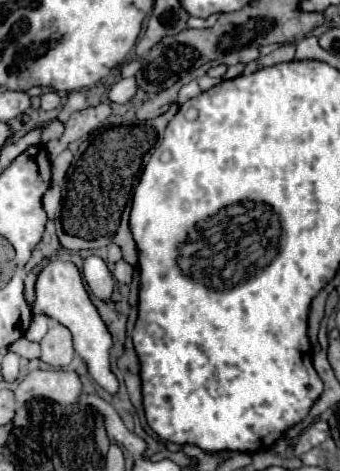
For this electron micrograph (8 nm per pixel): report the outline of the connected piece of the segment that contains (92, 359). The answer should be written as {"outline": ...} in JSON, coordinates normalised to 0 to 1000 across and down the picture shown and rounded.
{"outline":[[[168,554],[156,563],[138,563],[109,588],[103,618],[109,618],[109,635],[97,643],[97,656],[103,656],[97,665],[126,665],[150,677],[168,677],[179,690],[191,690],[215,707],[221,745],[256,771],[262,796],[285,809],[285,817],[297,817],[309,830],[338,839],[350,830],[350,809],[338,792],[326,792],[326,771],[321,771],[321,745],[332,737],[332,720],[285,652],[268,643],[262,622],[244,609],[232,571],[203,554],[191,558]]]}

